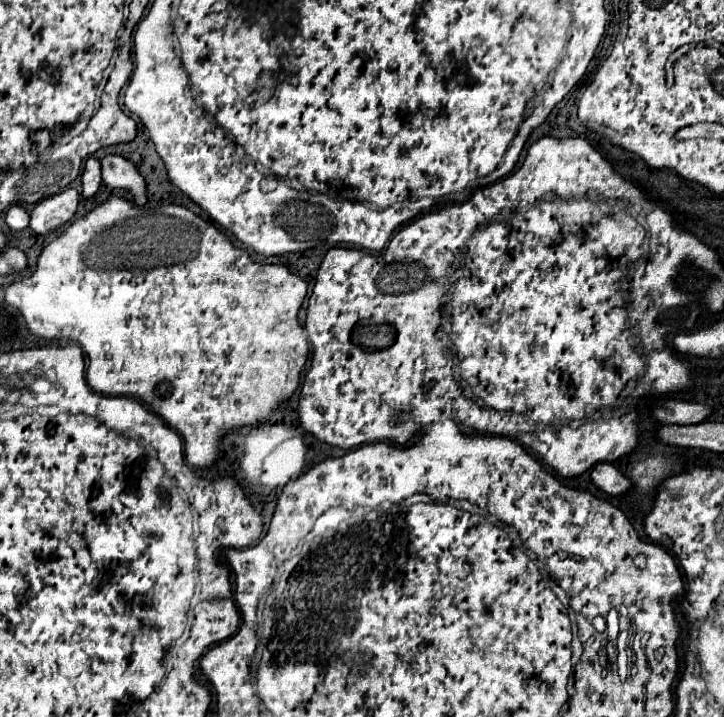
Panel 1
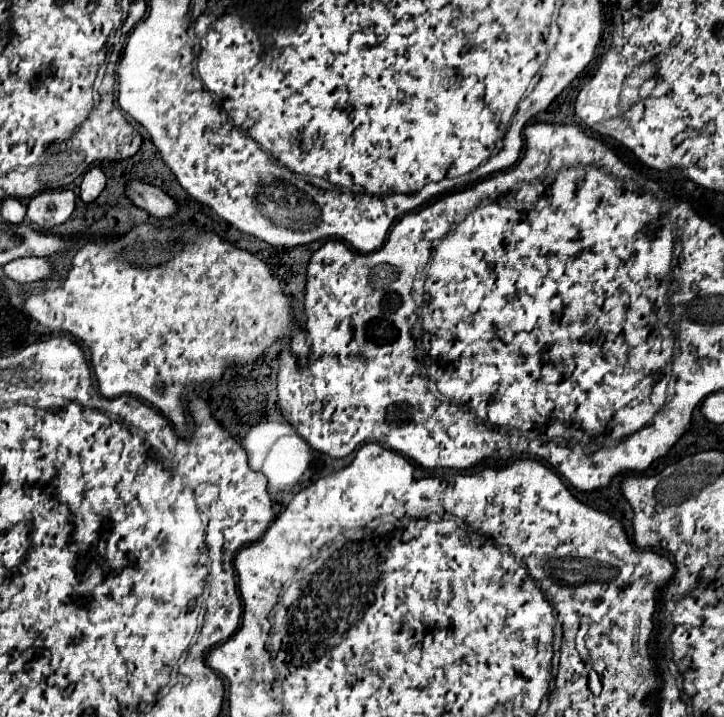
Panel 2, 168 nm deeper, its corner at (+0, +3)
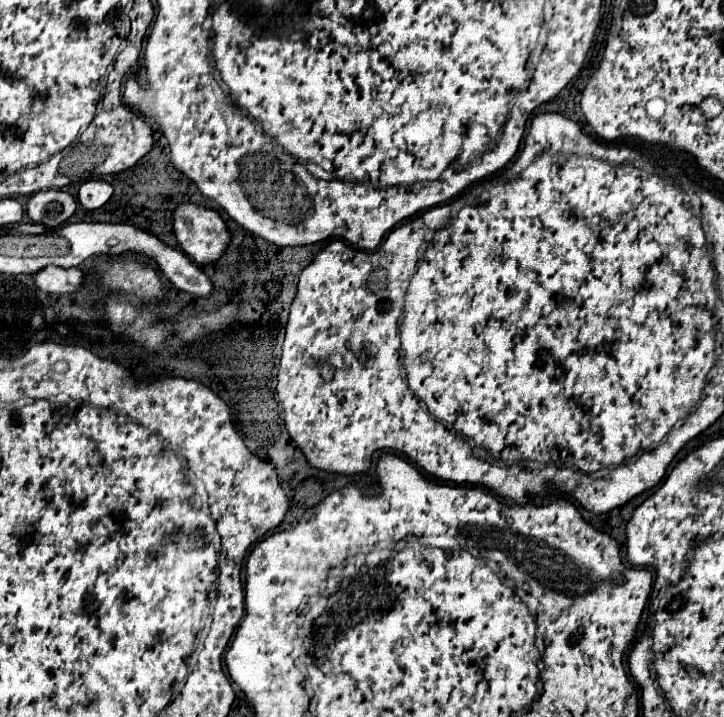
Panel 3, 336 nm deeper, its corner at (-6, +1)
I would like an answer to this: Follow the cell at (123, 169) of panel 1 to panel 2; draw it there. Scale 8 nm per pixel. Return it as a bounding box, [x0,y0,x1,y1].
[127,180,179,220]

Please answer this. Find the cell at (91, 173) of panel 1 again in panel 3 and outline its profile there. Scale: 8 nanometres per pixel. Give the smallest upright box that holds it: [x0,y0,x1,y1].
[79,180,113,210]

